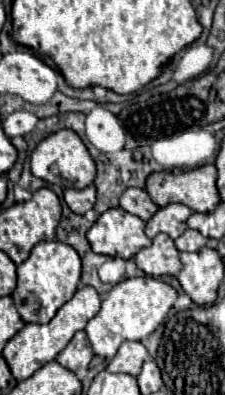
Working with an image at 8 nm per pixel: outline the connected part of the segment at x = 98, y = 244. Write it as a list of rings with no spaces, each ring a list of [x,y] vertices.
[[[122,208],[104,212],[86,236],[96,254],[120,256],[124,260],[132,258],[140,248],[152,244],[144,234],[144,222]]]

